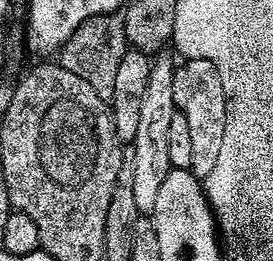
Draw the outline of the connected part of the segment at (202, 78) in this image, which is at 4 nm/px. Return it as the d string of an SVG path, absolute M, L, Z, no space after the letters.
M203 58L178 63L173 70L171 94L177 111L187 118L187 127L191 129L191 171L198 178L209 176L219 159L225 125L225 91L223 82L219 82L219 70Z

